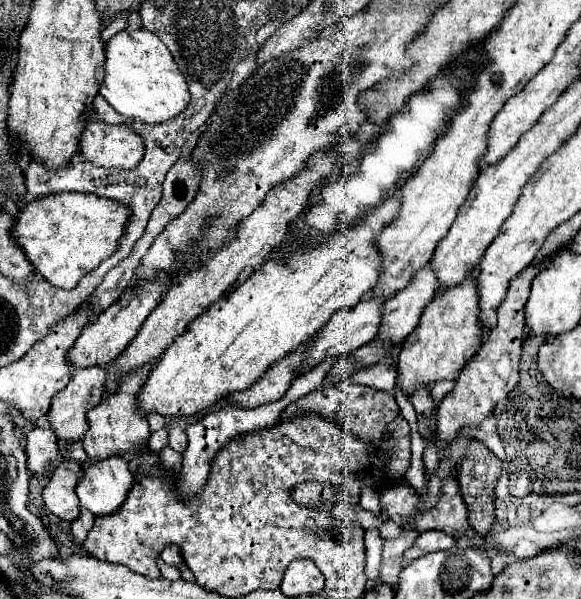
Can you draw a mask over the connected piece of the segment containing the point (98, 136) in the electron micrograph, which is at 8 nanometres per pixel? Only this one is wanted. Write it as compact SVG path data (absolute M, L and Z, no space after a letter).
M88 122L86 130L82 134L82 140L80 140L80 152L94 166L132 170L138 166L140 158L144 156L144 142L128 124L112 126L112 124L104 124L104 122Z

